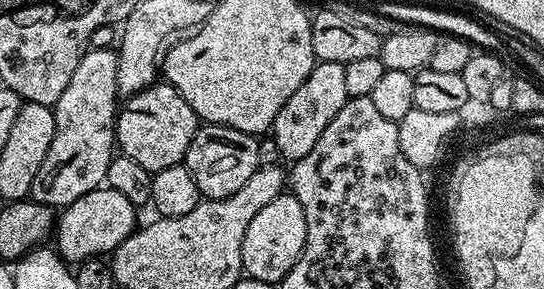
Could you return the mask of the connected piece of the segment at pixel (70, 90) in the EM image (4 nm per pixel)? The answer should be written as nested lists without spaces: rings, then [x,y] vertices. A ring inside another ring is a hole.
[[[87,48],[72,75],[72,83],[64,87],[64,95],[52,107],[56,131],[52,147],[32,179],[30,197],[41,205],[65,207],[76,203],[80,195],[99,188],[108,175],[108,163],[116,156],[116,114],[120,108],[116,71],[118,54],[113,48]]]

